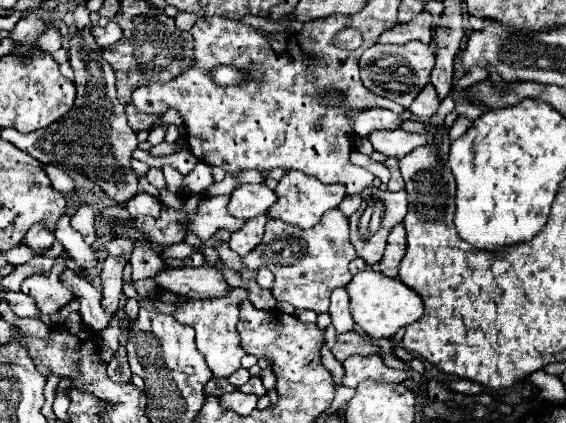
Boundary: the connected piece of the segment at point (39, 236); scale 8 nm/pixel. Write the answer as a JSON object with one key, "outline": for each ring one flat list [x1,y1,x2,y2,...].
{"outline":[[32,226,32,230,28,230,26,234,26,244,34,254,44,254,54,242,54,234,48,234,48,230,44,230,44,226]]}

